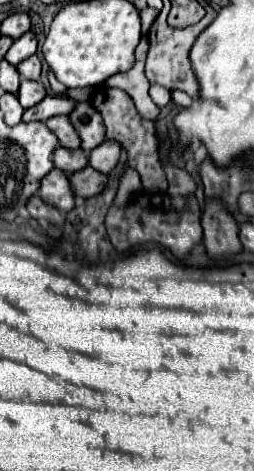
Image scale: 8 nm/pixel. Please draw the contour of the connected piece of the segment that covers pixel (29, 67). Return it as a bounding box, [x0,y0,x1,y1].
[18,55,40,79]

